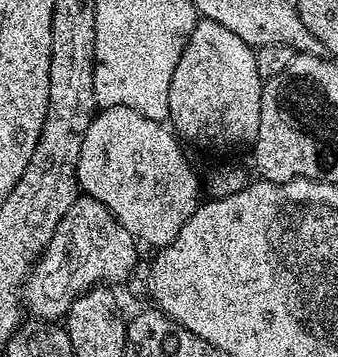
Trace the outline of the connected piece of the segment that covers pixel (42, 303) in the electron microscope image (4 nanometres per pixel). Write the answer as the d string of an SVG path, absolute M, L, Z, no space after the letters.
M87 196L77 197L76 203L62 216L50 244L45 248L44 253L36 260L36 265L28 274L22 287L22 302L29 315L40 320L60 320L67 315L68 309L72 306L72 301L80 294L85 294L88 290L93 290L96 286L105 284L123 283L135 268L138 261L136 254L137 239L132 237L126 228L113 214L98 200Z

